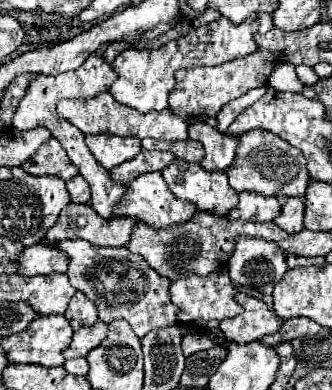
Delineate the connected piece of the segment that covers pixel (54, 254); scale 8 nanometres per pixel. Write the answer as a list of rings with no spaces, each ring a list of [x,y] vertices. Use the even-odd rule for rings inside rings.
[[[45,243],[31,245],[19,257],[19,273],[31,275],[49,275],[49,273],[67,273],[67,255],[61,249],[47,247]]]

